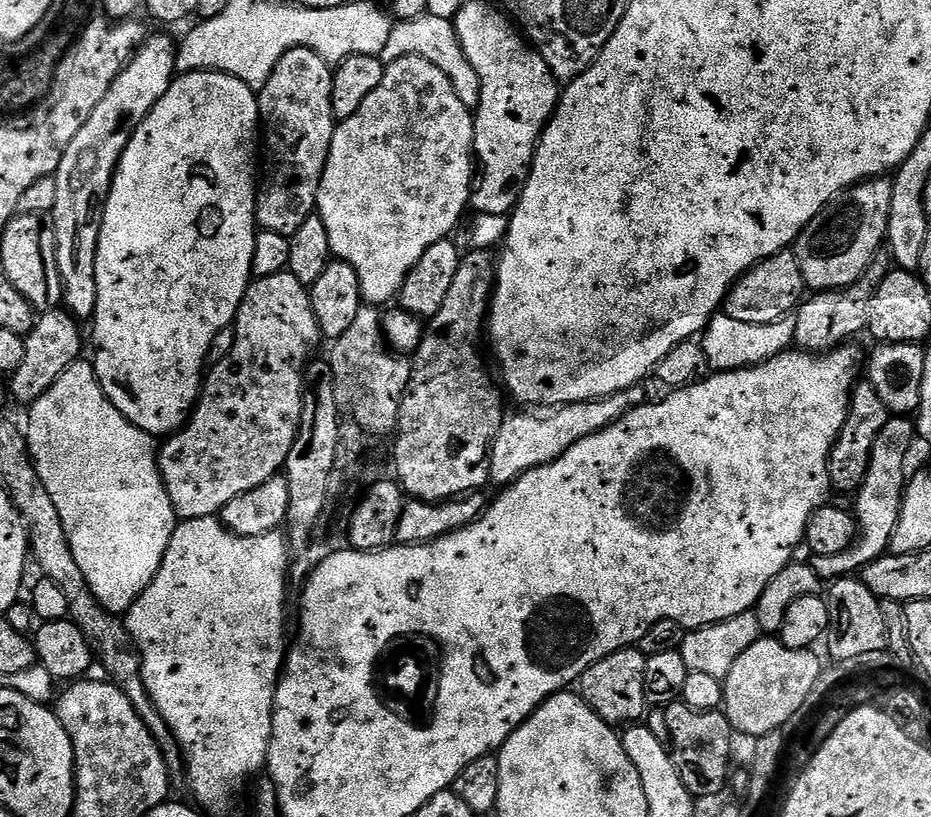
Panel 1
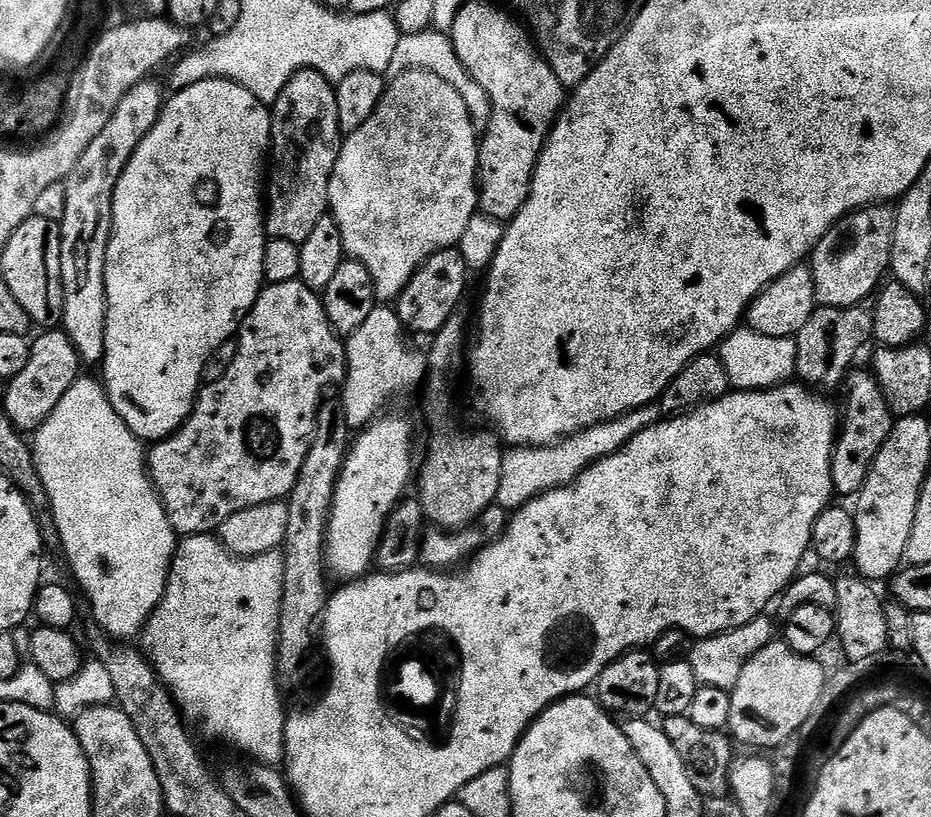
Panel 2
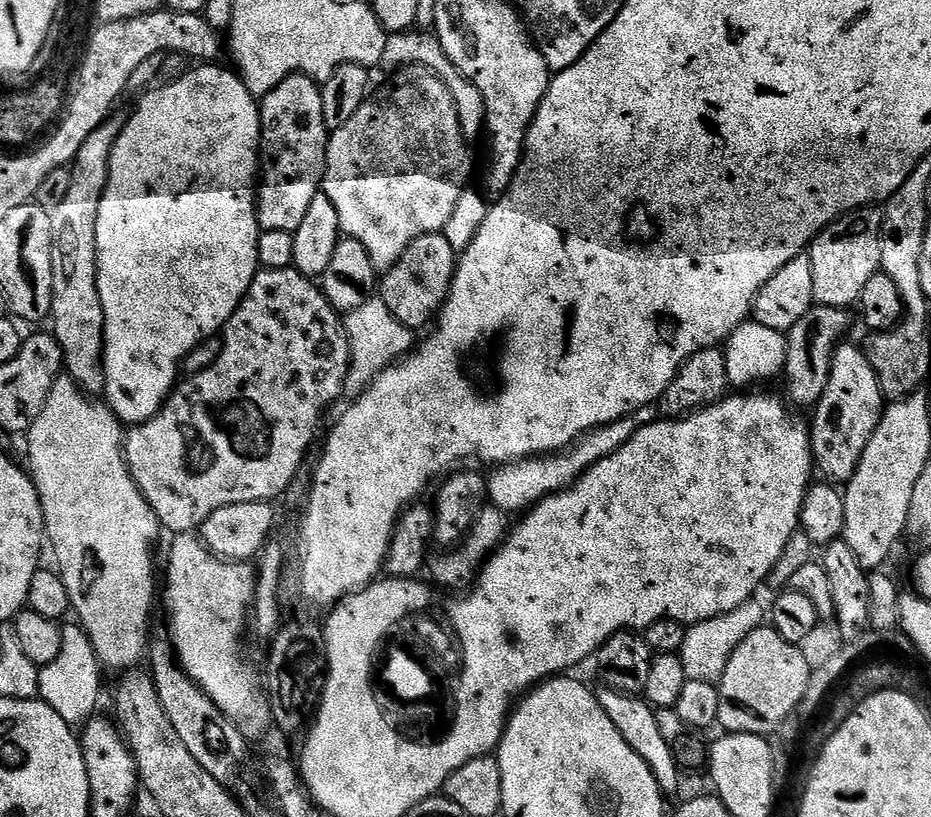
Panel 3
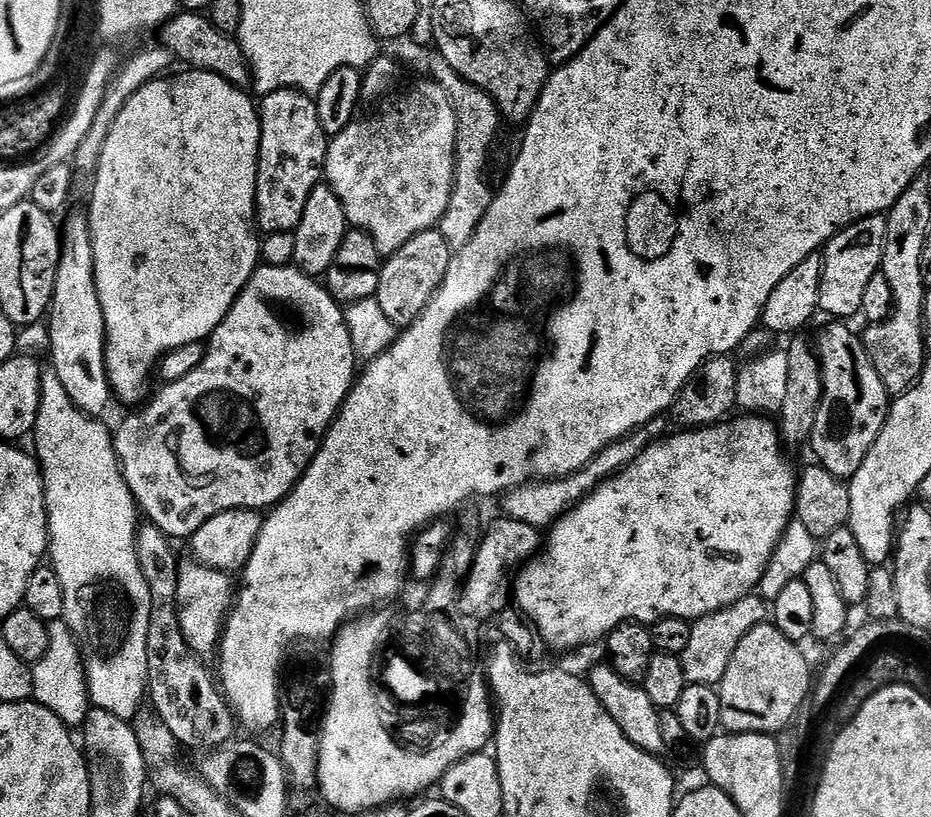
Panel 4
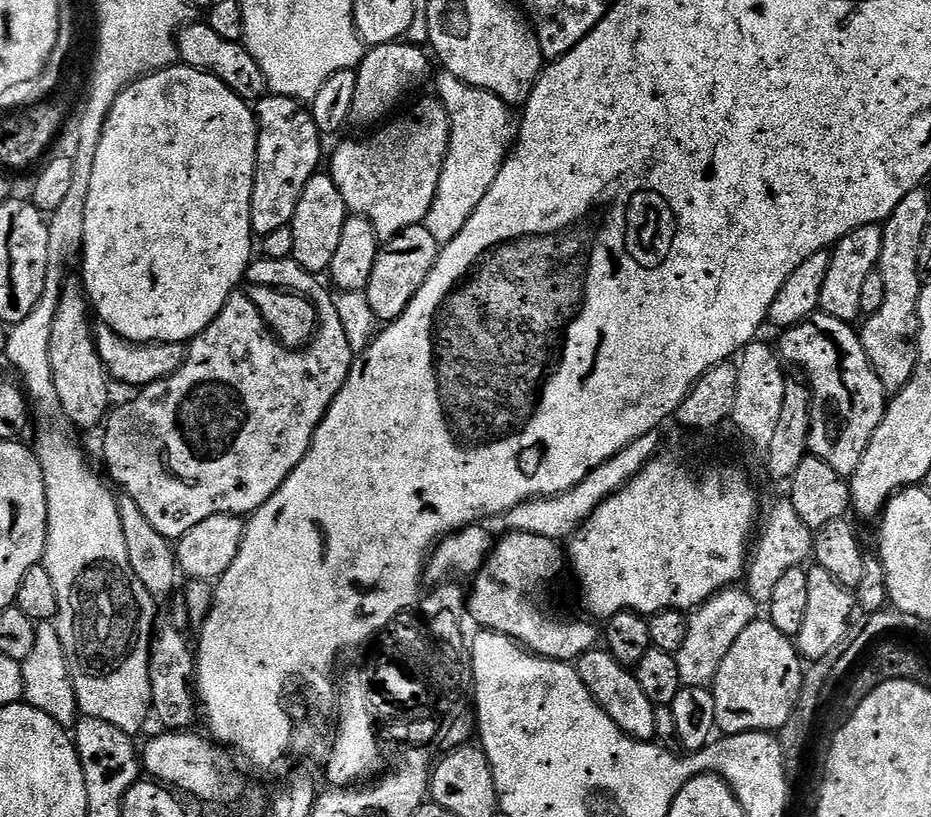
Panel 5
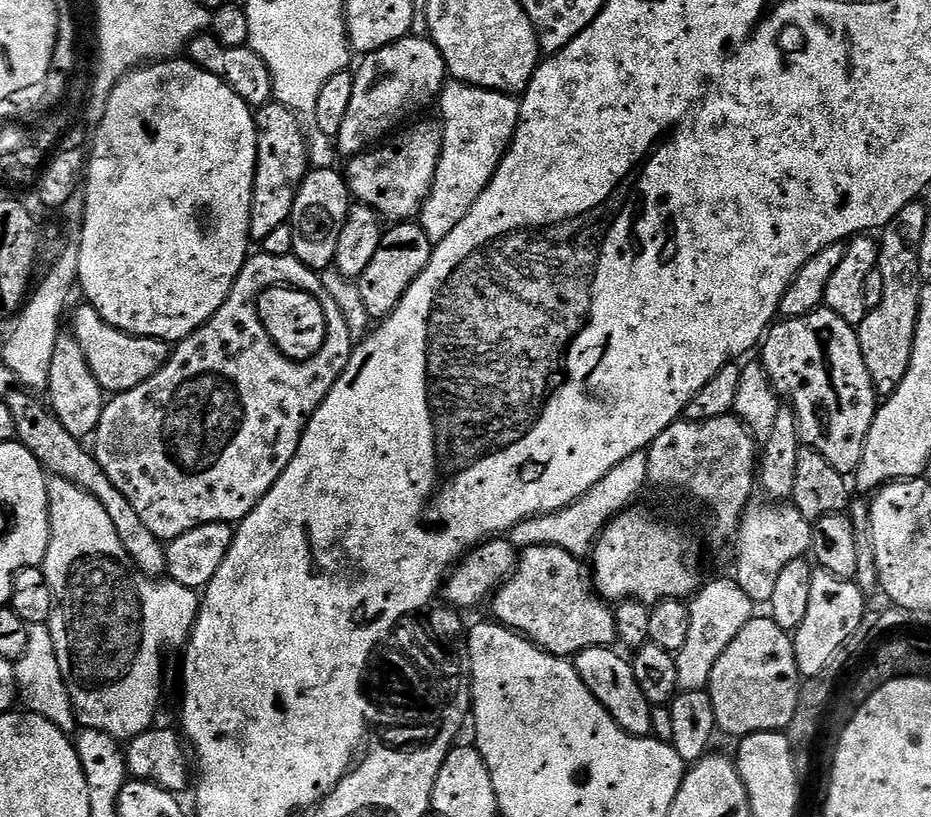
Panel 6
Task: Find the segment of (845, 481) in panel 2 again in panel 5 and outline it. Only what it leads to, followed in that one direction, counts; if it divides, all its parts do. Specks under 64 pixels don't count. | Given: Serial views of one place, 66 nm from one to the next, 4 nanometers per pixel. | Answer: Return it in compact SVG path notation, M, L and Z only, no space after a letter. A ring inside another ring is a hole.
M813 314L801 324L783 329L778 352L789 364L804 368L812 393L808 450L839 476L850 478L884 417L886 393L866 358L859 331L849 321Z

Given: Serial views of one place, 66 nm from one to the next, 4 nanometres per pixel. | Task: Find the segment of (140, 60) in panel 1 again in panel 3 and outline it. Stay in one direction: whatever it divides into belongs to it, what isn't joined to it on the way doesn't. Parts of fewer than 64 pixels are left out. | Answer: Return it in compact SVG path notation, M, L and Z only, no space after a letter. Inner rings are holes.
M105 126L94 130L76 156L70 190L62 206L52 216L52 261L54 286L52 287L51 335L62 346L64 366L72 381L85 393L97 394L104 390L104 311L98 294L98 266L96 265L96 239L98 238L99 206L108 181L108 159L116 145L117 129Z

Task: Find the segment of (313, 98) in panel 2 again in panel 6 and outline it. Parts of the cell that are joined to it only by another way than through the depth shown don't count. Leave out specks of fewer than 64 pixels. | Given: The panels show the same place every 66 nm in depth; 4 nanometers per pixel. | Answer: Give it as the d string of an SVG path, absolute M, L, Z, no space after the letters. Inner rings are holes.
M273 102L259 109L255 117L258 154L250 210L250 237L253 241L262 242L266 234L270 234L270 230L278 230L278 226L291 221L294 198L310 171L310 165L306 128L305 125L300 125L302 120L297 113Z

